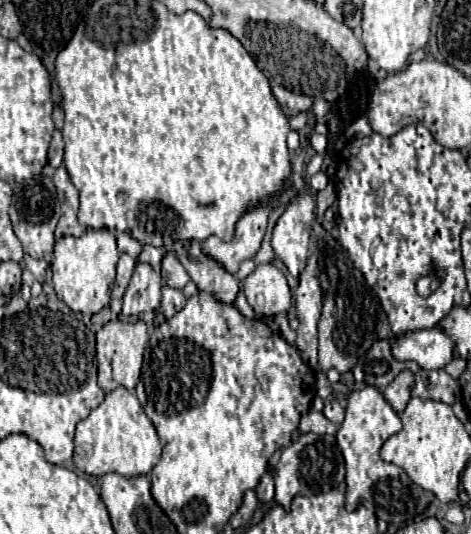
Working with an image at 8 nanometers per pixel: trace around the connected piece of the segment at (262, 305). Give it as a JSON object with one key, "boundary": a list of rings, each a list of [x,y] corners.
{"boundary":[[[258,264],[256,270],[244,278],[244,294],[254,312],[262,318],[288,312],[292,294],[286,276],[274,264]]]}

